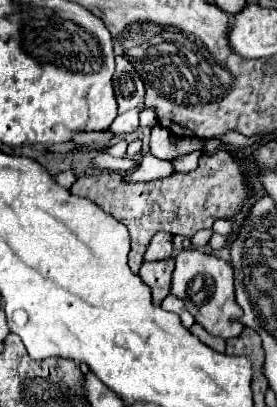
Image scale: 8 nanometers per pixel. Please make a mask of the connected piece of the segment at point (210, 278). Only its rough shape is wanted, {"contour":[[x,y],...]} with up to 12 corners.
{"contour":[[200,250],[176,258],[172,294],[206,332],[234,338],[234,268]]}

